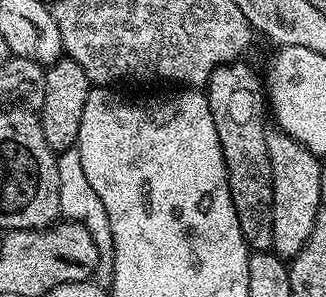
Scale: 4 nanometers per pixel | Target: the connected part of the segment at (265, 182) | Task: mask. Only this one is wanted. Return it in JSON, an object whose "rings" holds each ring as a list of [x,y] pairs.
{"rings":[[[241,59],[232,61],[229,65],[219,65],[217,69],[210,75],[206,86],[206,96],[210,103],[210,111],[214,115],[214,127],[218,131],[218,143],[222,147],[222,155],[226,163],[226,171],[228,172],[228,186],[230,187],[230,195],[234,203],[234,211],[238,215],[238,223],[242,227],[242,235],[244,242],[248,244],[249,250],[252,251],[268,251],[272,248],[272,240],[274,239],[274,223],[272,222],[272,176],[270,175],[270,159],[268,158],[268,148],[266,147],[266,139],[268,138],[269,126],[264,125],[264,113],[266,117],[266,89],[262,84],[262,77],[255,73],[250,66],[247,65],[247,60]]]}

